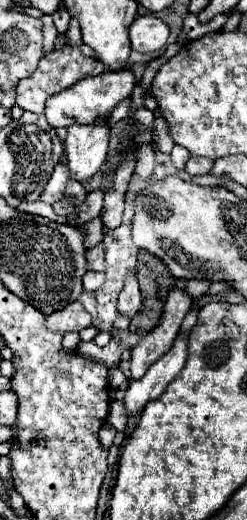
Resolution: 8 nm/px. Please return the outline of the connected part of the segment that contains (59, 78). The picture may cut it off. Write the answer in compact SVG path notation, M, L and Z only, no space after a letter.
M64 46L62 50L52 50L50 54L46 54L36 72L26 78L24 82L20 82L20 86L16 88L16 104L28 112L44 112L44 102L48 96L64 90L64 88L70 88L72 84L78 82L78 78L84 78L84 76L92 76L94 72L104 72L106 66L102 62L98 62L96 58L88 58L80 52L78 46Z

